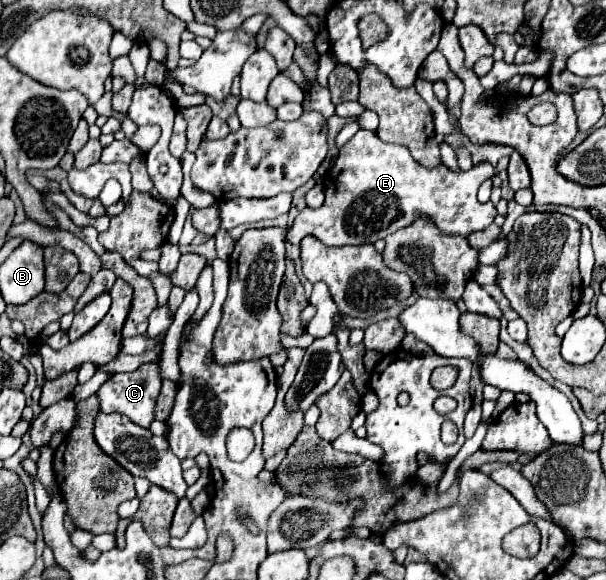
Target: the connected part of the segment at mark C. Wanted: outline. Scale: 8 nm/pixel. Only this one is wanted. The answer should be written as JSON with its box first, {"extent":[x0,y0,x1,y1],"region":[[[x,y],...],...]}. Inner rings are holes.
{"extent":[97,363,161,427],"region":[[[143,363],[139,369],[129,373],[113,373],[97,391],[99,413],[123,413],[133,423],[149,427],[149,423],[153,421],[155,399],[159,395],[159,389],[161,389],[161,375],[157,363]]]}

